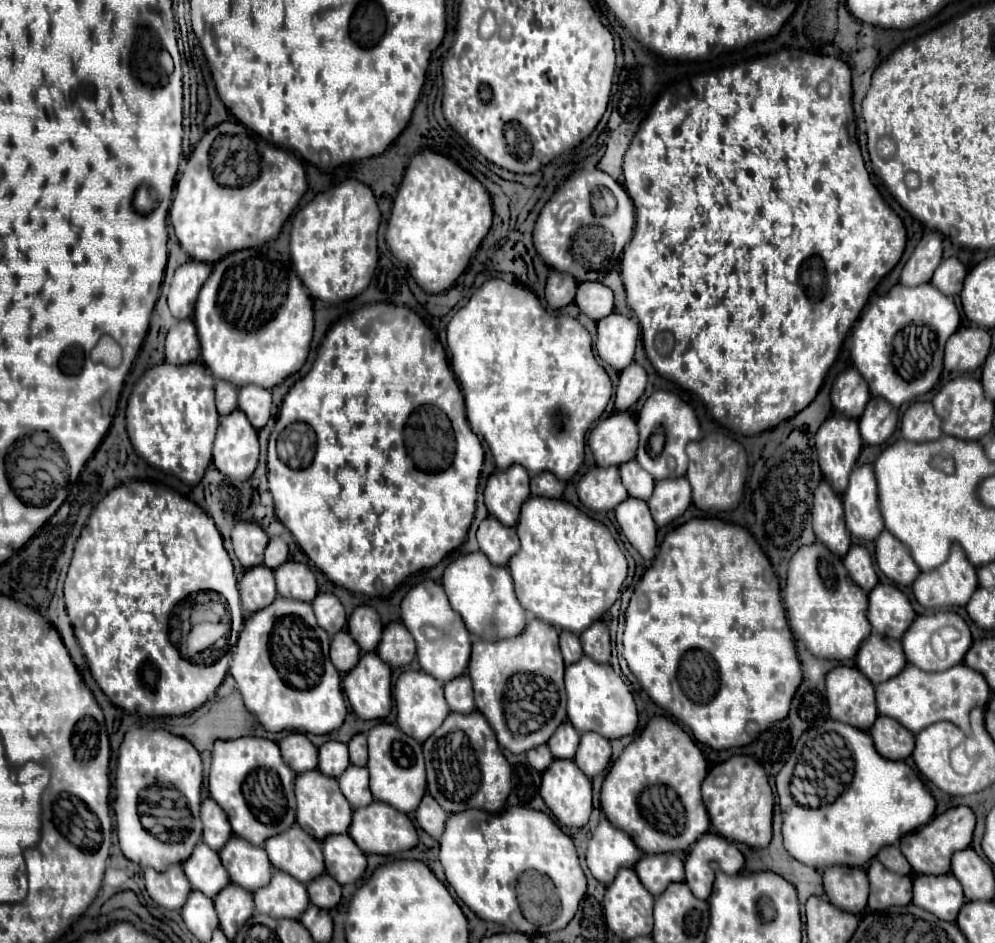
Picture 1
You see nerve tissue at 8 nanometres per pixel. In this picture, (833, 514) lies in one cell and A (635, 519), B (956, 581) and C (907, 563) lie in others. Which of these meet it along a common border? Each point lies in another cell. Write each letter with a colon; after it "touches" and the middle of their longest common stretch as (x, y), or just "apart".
A: apart
B: apart
C: apart

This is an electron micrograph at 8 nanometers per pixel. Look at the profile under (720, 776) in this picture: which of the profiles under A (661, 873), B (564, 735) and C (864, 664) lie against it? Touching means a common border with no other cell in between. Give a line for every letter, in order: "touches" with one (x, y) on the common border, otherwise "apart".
A: apart
B: apart
C: apart

